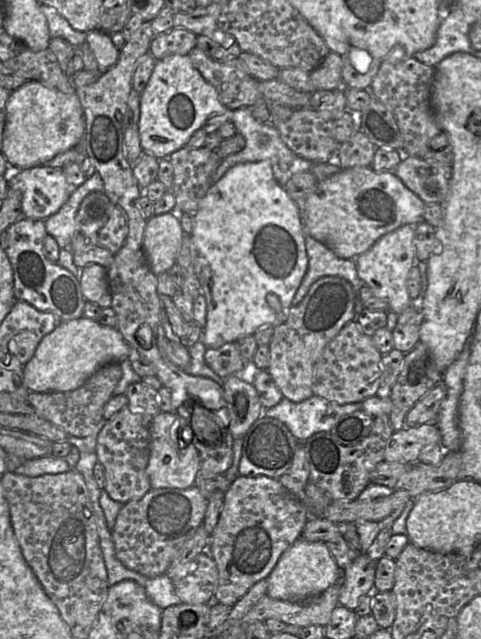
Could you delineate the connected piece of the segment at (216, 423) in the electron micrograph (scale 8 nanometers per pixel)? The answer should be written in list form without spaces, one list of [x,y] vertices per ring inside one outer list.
[[[199,403],[193,404],[191,423],[186,426],[191,426],[198,440],[207,446],[217,446],[222,441],[224,426],[221,419]]]

